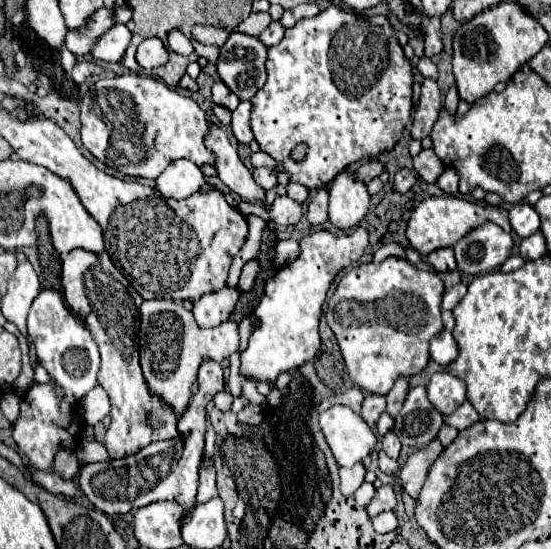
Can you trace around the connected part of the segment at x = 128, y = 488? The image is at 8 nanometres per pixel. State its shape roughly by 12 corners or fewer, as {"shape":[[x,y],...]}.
{"shape":[[203,360],[175,442],[85,464],[79,486],[105,514],[157,500],[193,510],[205,406],[223,390]]}

